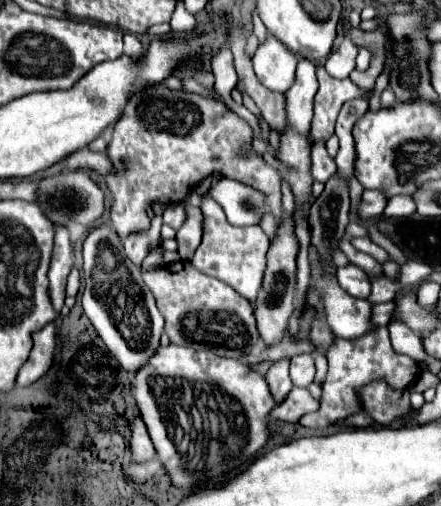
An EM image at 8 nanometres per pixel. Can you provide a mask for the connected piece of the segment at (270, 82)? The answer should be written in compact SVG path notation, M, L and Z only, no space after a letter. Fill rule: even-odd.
M267 34L265 42L257 48L253 56L253 68L263 86L277 92L287 92L295 78L295 66L299 56L289 52L281 40Z

